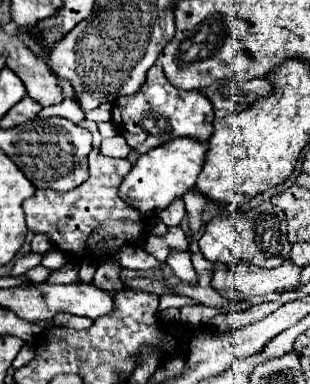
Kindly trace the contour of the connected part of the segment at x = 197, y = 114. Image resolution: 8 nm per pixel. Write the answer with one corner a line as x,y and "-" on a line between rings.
151,66
139,94
119,96
113,104
113,126
125,136
127,144
141,154
177,136
191,136
207,142
213,130
213,106
199,90
179,90
165,78
161,66

